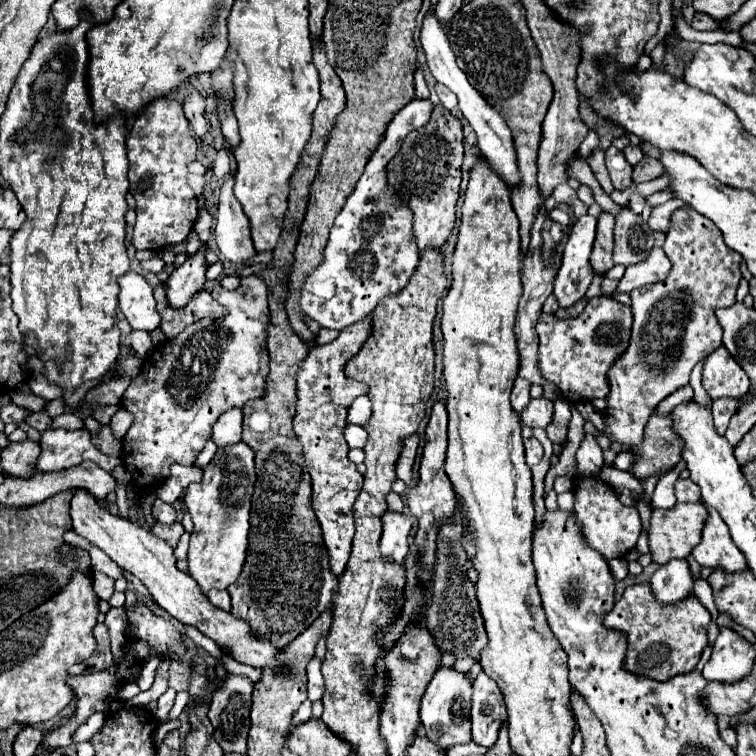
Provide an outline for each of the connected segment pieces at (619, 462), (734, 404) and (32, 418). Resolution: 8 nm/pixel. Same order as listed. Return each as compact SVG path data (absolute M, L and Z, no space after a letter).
M630 451L620 452L617 454L614 465L619 470L629 470L635 462L635 458Z
M720 398L712 404L712 416L714 416L714 426L716 426L716 432L722 436L728 428L728 422L732 418L732 414L736 412L738 408L738 400L732 400L732 398Z
M32 412L28 414L28 420L24 420L26 424L30 424L32 428L48 428L48 424L52 422L52 418L48 416L48 412Z

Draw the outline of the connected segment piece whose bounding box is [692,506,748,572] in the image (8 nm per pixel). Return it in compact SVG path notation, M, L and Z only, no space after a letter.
M710 506L706 508L708 508L708 520L704 526L702 542L692 550L694 560L700 566L722 568L724 572L744 572L748 564L744 560L744 554L736 548L736 544L728 536L728 526L714 508Z

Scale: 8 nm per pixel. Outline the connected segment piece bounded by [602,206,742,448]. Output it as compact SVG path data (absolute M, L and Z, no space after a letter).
M688 206L672 212L664 252L672 262L672 270L664 282L630 292L634 312L630 346L608 370L610 394L608 408L602 412L604 430L610 440L628 448L644 442L644 424L656 406L678 386L686 386L696 362L722 344L714 308L732 306L742 280L742 256L724 244L716 224Z

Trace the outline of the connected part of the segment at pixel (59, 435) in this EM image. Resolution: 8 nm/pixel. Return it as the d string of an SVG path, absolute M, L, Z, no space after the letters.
M86 428L82 430L46 430L40 440L42 454L36 462L38 472L56 472L70 466L76 466L84 460L98 464L104 470L114 470L122 462L114 462L112 456L102 454L94 444Z

